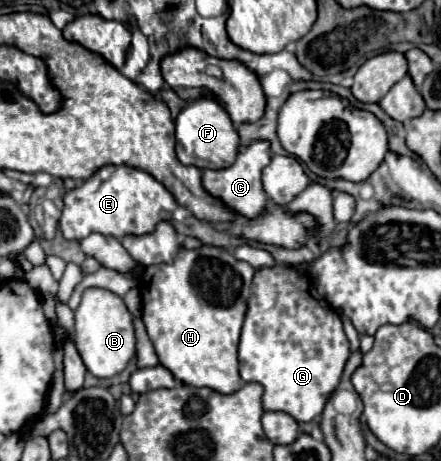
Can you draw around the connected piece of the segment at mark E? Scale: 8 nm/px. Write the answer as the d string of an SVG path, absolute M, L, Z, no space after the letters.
M103 166L81 186L65 194L61 232L67 240L83 240L93 232L123 238L127 234L149 234L161 220L171 220L177 202L171 192L151 174L131 166Z

